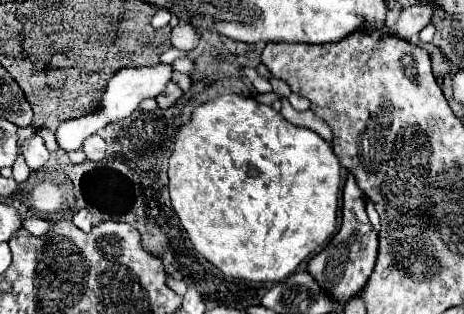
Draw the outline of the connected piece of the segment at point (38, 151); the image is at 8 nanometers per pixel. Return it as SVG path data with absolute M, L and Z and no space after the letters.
M33 135L33 137L25 139L23 145L21 145L21 151L25 155L25 161L27 161L29 169L41 169L49 159L49 151L47 151L47 147L45 147L45 143L39 135Z

